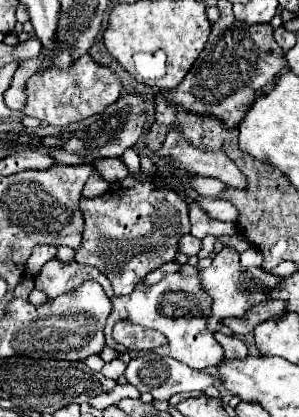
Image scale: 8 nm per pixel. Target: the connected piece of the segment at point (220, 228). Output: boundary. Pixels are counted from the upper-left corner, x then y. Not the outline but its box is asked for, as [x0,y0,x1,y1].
[189,202,237,238]

